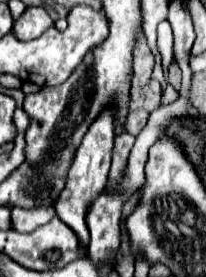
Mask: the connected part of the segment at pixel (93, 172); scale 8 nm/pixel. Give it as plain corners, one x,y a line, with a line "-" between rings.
105,110
89,128
89,132
85,134
75,160
71,164
69,176
67,176
67,184
55,204
57,216
75,232
79,246
87,248
87,206
101,194
101,190
107,184
107,174
109,174
109,166
111,166
111,154
113,154
113,120
111,120
111,110

